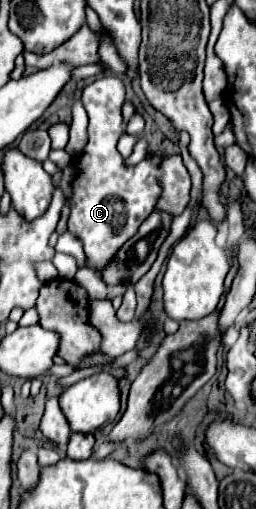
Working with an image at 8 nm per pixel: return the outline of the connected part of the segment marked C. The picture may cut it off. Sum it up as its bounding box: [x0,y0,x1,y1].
[69,76,161,270]

